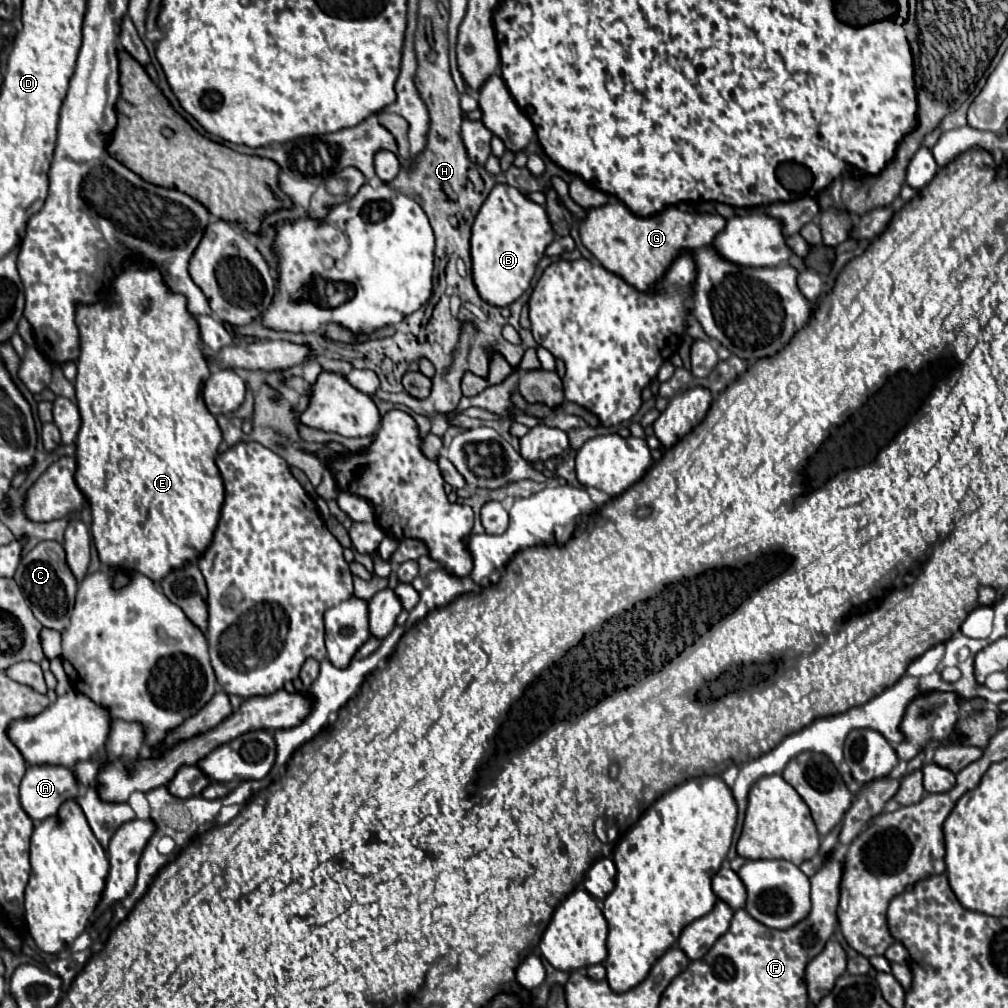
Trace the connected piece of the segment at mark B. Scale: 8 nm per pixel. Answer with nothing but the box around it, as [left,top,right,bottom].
[470,184,554,306]

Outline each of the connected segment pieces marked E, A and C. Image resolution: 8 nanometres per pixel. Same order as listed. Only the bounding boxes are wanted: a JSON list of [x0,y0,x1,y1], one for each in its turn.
[[74,266,224,584],[20,766,78,822],[14,542,78,632]]

